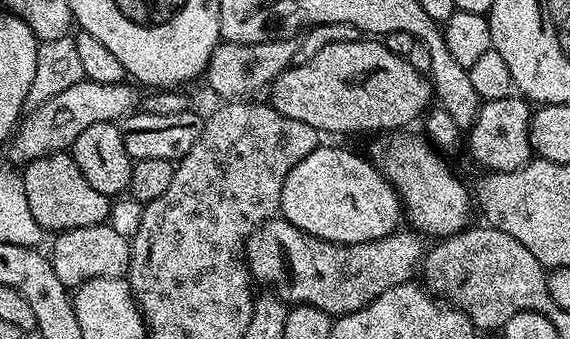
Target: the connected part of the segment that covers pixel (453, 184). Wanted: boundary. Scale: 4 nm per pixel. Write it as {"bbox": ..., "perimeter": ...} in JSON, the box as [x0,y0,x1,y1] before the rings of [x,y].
{"bbox":[375,134,470,238],"perimeter":[[[409,134],[386,135],[382,139],[385,141],[377,148],[377,156],[375,155],[377,167],[381,169],[386,180],[396,189],[396,194],[400,197],[404,219],[410,220],[413,223],[410,225],[416,231],[429,238],[444,238],[464,232],[470,223],[470,189],[468,192],[461,185],[460,178],[445,165],[446,157],[434,151],[424,135],[405,135]]]}

